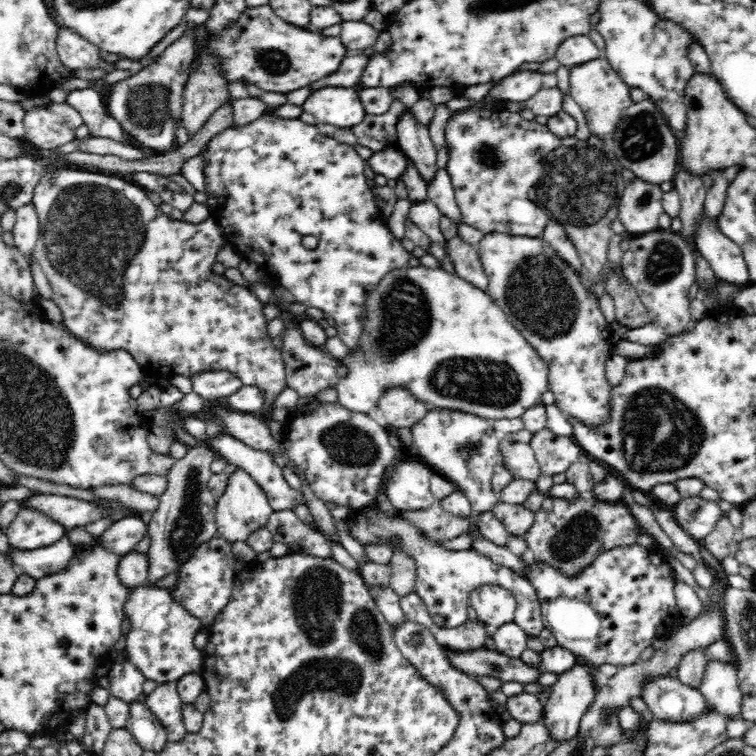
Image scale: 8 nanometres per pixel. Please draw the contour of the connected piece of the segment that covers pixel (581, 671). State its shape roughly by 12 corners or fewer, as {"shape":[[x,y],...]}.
{"shape":[[576,664],[550,687],[542,722],[558,745],[580,730],[596,692]]}

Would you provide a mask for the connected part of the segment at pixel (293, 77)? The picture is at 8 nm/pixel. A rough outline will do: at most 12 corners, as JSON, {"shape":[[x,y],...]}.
{"shape":[[246,8],[210,38],[228,81],[285,94],[332,76],[341,37]]}

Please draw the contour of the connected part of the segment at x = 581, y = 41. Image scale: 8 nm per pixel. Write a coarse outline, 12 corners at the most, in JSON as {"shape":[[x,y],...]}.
{"shape":[[586,36],[568,38],[556,60],[570,68],[603,55]]}

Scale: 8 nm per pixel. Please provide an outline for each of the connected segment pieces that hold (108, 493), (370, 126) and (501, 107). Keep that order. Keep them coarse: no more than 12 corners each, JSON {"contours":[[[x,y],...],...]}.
{"contours":[[[130,485],[87,488],[98,498],[116,500],[140,513],[158,506],[158,496]],[[395,101],[388,112],[365,114],[350,129],[373,152],[400,147],[395,126],[408,108]],[[507,103],[446,122],[463,222],[541,237],[562,139]]]}

